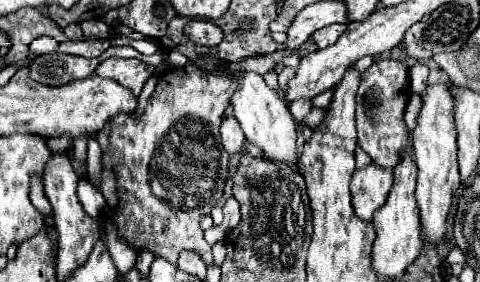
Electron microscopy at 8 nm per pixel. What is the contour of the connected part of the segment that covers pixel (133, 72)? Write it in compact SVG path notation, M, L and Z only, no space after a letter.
M105 59L99 63L99 67L95 69L95 73L99 77L109 77L113 81L117 81L119 85L127 87L129 91L133 91L133 95L139 95L143 85L147 83L147 79L155 73L153 65L147 65L139 59Z

